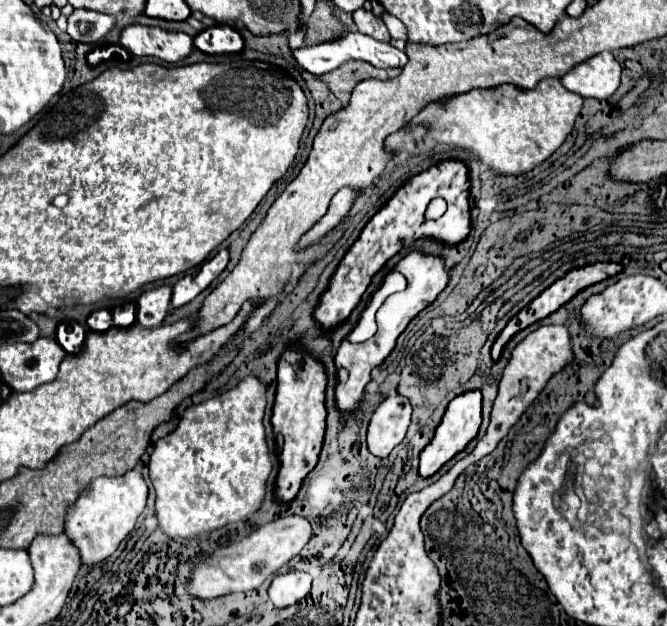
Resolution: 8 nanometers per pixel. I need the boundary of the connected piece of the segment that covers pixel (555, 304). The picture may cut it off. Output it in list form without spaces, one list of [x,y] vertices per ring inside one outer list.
[[[593,263],[593,265],[585,265],[585,267],[577,267],[577,269],[571,269],[571,271],[567,271],[561,279],[557,279],[551,287],[547,287],[539,297],[535,297],[527,307],[523,307],[517,315],[513,315],[511,319],[509,319],[509,323],[505,325],[505,329],[497,335],[497,339],[495,339],[495,343],[493,343],[493,347],[491,347],[491,357],[497,361],[499,359],[499,355],[501,355],[501,349],[503,349],[503,345],[517,333],[517,331],[521,331],[521,329],[525,329],[527,325],[531,325],[531,323],[535,323],[535,321],[539,321],[539,319],[543,319],[543,317],[547,317],[549,313],[553,313],[553,311],[557,311],[563,303],[567,303],[577,291],[581,291],[581,289],[585,289],[585,287],[589,287],[589,285],[593,285],[593,283],[599,283],[599,281],[603,281],[605,277],[611,277],[611,275],[617,275],[617,273],[621,273],[623,271],[623,265],[621,263]]]

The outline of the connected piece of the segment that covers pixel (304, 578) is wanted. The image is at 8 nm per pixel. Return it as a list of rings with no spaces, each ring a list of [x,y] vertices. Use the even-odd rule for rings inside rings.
[[[291,571],[277,575],[269,587],[269,599],[275,607],[295,605],[299,599],[307,597],[311,591],[311,575],[303,571]]]

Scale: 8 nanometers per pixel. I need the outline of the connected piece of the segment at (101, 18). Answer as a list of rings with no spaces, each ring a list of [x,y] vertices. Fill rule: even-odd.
[[[75,9],[69,15],[69,27],[67,33],[73,41],[85,41],[85,43],[97,43],[101,41],[115,25],[115,19],[93,11],[93,9]]]

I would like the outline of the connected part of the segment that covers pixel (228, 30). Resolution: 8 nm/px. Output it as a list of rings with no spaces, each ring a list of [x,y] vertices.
[[[211,25],[195,35],[195,47],[205,53],[239,53],[243,37],[231,25]]]

